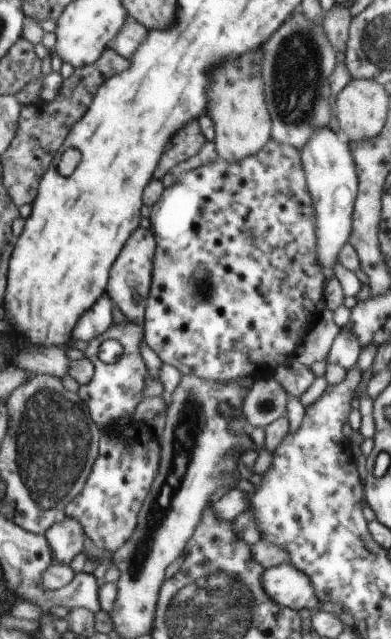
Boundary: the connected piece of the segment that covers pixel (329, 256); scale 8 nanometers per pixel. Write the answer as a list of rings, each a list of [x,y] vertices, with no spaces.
[[[327,126],[313,132],[312,138],[301,148],[300,158],[306,174],[307,190],[315,208],[320,266],[325,270],[325,278],[331,279],[337,254],[351,236],[351,214],[359,188],[355,160],[348,143],[341,142]]]

